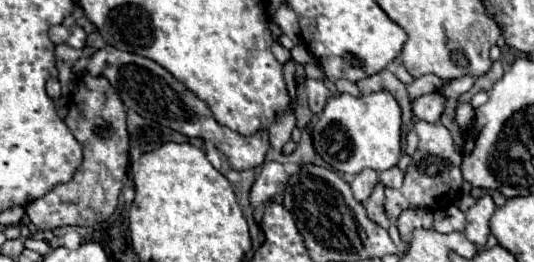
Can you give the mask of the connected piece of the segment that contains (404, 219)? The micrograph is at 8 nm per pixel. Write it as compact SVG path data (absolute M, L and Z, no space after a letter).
M405 210L397 220L397 228L401 232L401 240L411 242L413 230L433 228L433 214L429 210Z

